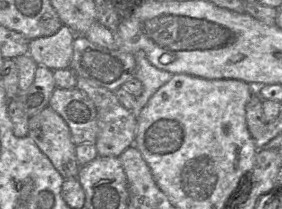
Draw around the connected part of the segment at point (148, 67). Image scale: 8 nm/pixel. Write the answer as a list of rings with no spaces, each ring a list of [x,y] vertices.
[[[137,52],[134,54],[136,58],[136,69],[134,77],[141,81],[143,85],[143,92],[139,97],[136,97],[136,105],[133,111],[137,115],[146,106],[149,99],[154,93],[173,77],[173,73],[161,70],[152,65],[144,52]]]

